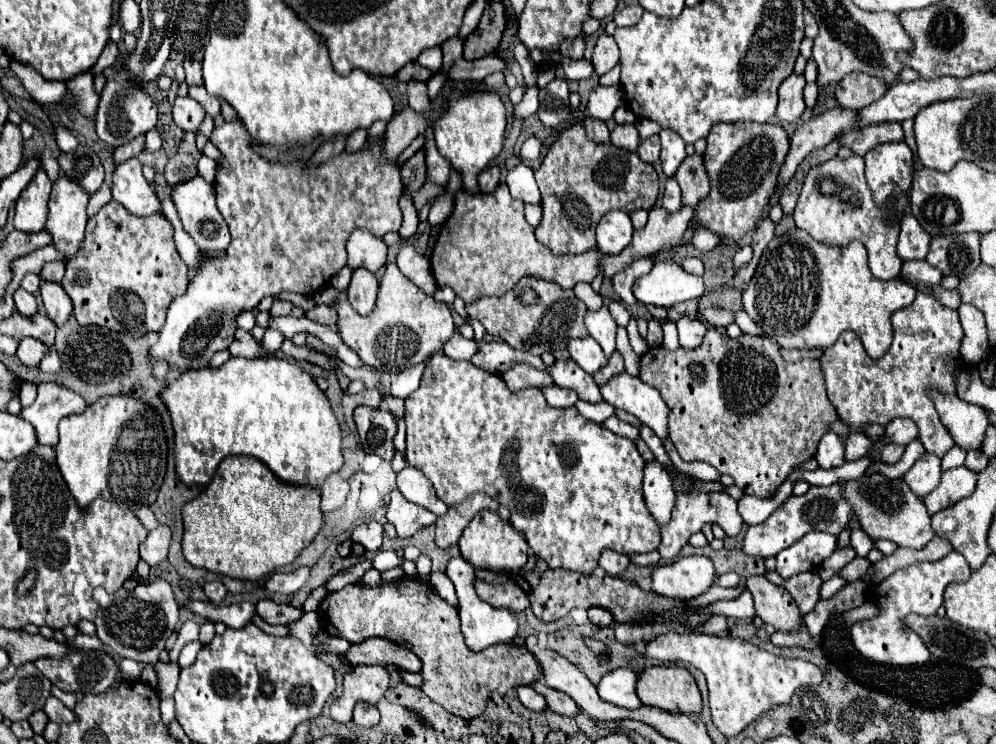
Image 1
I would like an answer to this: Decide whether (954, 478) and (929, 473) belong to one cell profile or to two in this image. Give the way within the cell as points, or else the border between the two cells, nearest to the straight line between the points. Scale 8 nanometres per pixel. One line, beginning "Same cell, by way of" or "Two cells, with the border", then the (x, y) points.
Two cells, with the border (923, 500), (930, 493), (932, 493), (932, 491), (934, 491), (936, 487), (938, 487), (942, 478), (943, 471)

